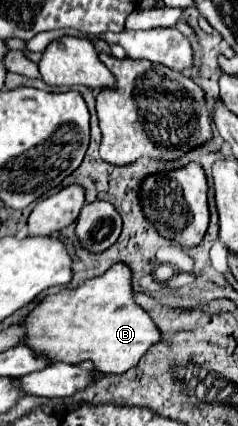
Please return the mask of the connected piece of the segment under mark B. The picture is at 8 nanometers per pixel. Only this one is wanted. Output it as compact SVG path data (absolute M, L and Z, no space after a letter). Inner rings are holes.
M116 262L102 276L88 278L76 288L44 296L24 322L28 326L26 344L48 354L52 362L78 364L92 360L96 370L104 374L122 374L130 370L164 338L154 318L136 304L132 270L124 262Z

